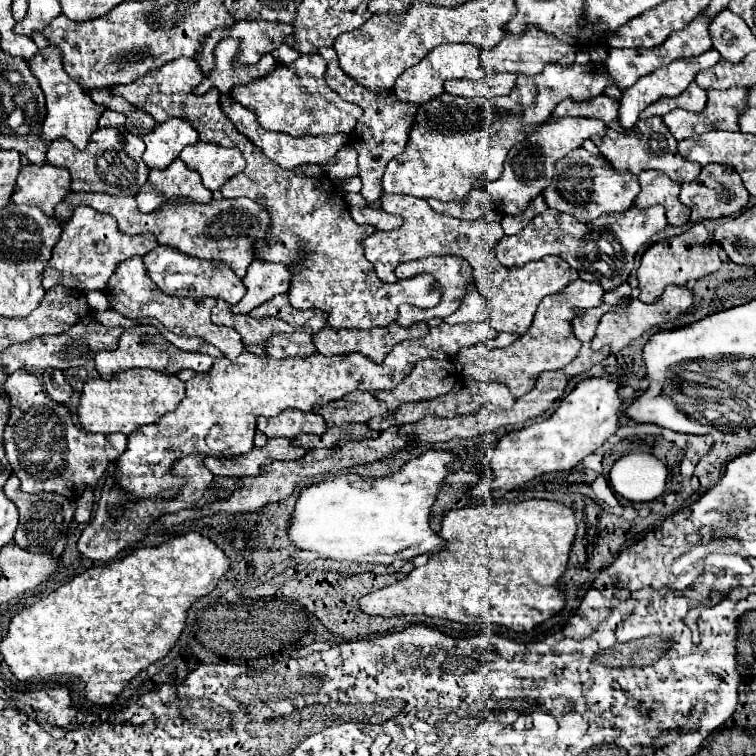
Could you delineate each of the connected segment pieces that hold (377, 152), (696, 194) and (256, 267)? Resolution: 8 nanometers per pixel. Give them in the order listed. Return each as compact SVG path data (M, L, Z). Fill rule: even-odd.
M324 46L324 48L318 50L318 54L322 54L322 58L328 64L328 70L326 70L328 86L334 92L338 92L344 100L358 104L364 110L362 118L358 120L356 128L352 130L350 146L358 154L358 168L360 168L358 176L362 180L360 194L364 196L364 200L368 204L372 204L374 200L378 200L382 196L382 174L384 174L384 168L386 168L388 160L392 160L392 156L398 156L398 152L404 152L404 146L408 142L408 132L410 132L410 126L412 126L412 120L414 120L416 106L412 102L400 100L394 94L394 90L388 90L388 88L372 90L372 88L360 86L354 78L350 78L350 76L346 76L346 72L342 72L342 68L338 66L334 48Z
M708 164L702 168L700 176L694 182L682 184L680 200L692 210L690 220L702 222L706 218L720 218L720 216L738 216L744 212L748 204L748 190L744 188L740 174L726 164Z
M254 258L254 262L248 266L246 276L242 278L246 286L246 294L238 304L232 306L232 312L248 314L258 304L288 292L292 276L294 276L292 268L282 262L266 262Z

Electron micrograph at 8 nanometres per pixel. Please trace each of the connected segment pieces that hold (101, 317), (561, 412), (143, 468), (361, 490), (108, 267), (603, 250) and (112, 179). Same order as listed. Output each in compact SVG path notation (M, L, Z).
M104 310L104 312L92 312L94 314L94 318L102 324L102 326L106 326L106 328L112 328L112 326L122 326L122 328L130 328L134 322L132 320L128 320L128 318L124 318L124 316L120 316L116 310Z
M604 378L580 380L572 392L560 400L558 410L550 418L522 430L508 432L496 446L490 448L486 456L486 466L492 474L492 480L480 478L468 488L468 496L500 496L502 492L508 492L522 482L540 476L542 472L572 470L578 466L584 456L592 454L606 442L608 436L616 432L620 416L618 386L618 382Z
M488 322L456 326L440 324L430 328L428 336L420 340L396 344L380 364L360 352L342 356L322 356L316 352L312 356L288 356L274 360L244 350L236 360L216 360L210 372L196 374L186 382L186 396L174 412L164 414L154 426L138 428L128 436L128 446L116 462L118 486L128 490L132 500L158 494L174 498L184 482L168 474L172 462L192 452L202 452L206 456L238 456L250 452L254 448L256 416L270 418L286 408L308 412L332 400L344 398L354 390L372 392L394 388L408 372L412 372L418 360L448 360L458 350L486 342L494 336L496 332Z
M428 450L422 456L416 456L402 464L398 472L384 478L360 476L352 472L330 474L322 482L300 490L294 510L290 514L286 536L296 550L316 552L320 558L330 558L346 564L392 564L396 560L410 560L418 554L442 550L444 540L430 530L430 506L436 500L442 478L448 474L446 464L452 460L454 456L448 452Z
M78 206L72 218L62 226L62 236L58 244L54 246L52 258L46 264L44 274L42 274L42 288L48 290L54 284L62 284L68 288L78 288L78 290L104 290L108 276L112 276L114 268L122 260L134 254L144 256L156 246L158 246L158 240L152 232L144 232L136 236L124 234L120 232L116 218L100 214L90 206Z
M660 204L640 210L636 206L620 212L600 216L592 224L578 222L574 216L548 208L538 214L524 230L516 236L504 236L496 244L496 256L504 266L522 266L532 260L540 260L548 254L558 254L572 268L578 270L582 280L598 280L604 290L612 290L618 284L626 282L632 272L634 256L638 250L646 248L652 236L666 228L666 212Z
M110 126L110 128L98 128L84 150L78 150L66 138L58 138L50 144L46 156L48 156L48 164L70 170L74 192L136 196L150 172L150 168L142 162L142 152L144 152L144 142L140 136L128 132L124 126Z

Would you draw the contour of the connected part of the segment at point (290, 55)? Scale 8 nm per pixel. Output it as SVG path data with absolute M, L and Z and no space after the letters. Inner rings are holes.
M282 44L278 50L272 52L272 56L274 56L274 60L278 64L290 64L290 62L294 62L300 56L300 52L296 52L290 44Z

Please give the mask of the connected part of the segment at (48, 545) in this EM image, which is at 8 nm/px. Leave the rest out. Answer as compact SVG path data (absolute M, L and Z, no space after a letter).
M16 474L8 478L4 484L4 494L18 506L20 510L20 524L14 536L14 542L20 548L30 548L30 546L40 546L44 550L52 550L54 544L68 532L70 522L76 512L76 502L70 498L64 498L56 492L40 492L40 494L26 494L20 490L20 480Z

